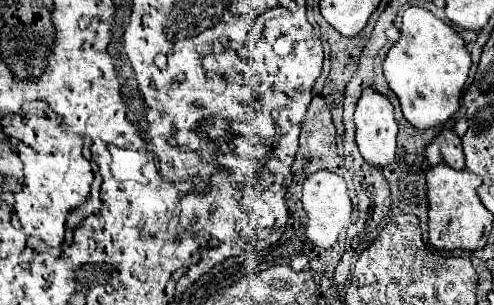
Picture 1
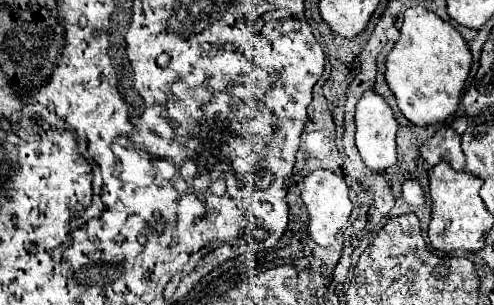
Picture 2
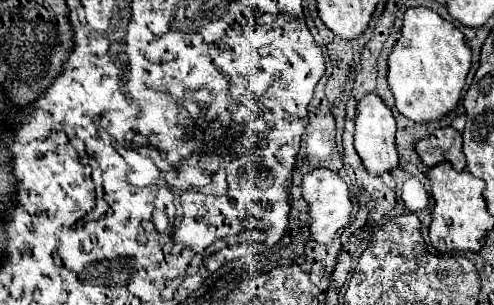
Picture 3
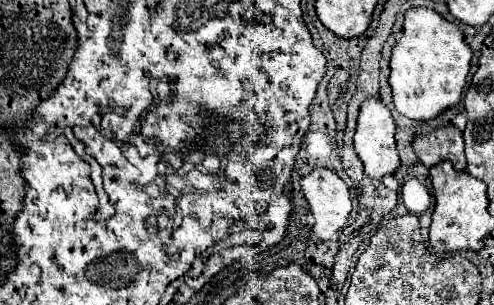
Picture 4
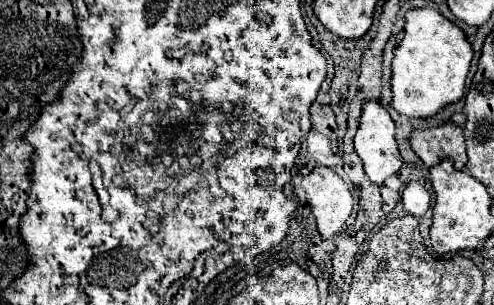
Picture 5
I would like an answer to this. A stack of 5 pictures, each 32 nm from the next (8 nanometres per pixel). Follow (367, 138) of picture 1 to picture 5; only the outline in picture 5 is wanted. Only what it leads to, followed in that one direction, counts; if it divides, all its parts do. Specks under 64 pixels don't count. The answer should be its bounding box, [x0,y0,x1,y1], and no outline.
[354,100,402,186]

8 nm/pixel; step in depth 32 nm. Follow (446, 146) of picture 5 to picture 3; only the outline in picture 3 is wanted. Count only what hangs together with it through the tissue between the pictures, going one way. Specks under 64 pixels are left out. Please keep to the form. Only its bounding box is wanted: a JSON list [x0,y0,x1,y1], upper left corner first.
[416,126,466,170]

